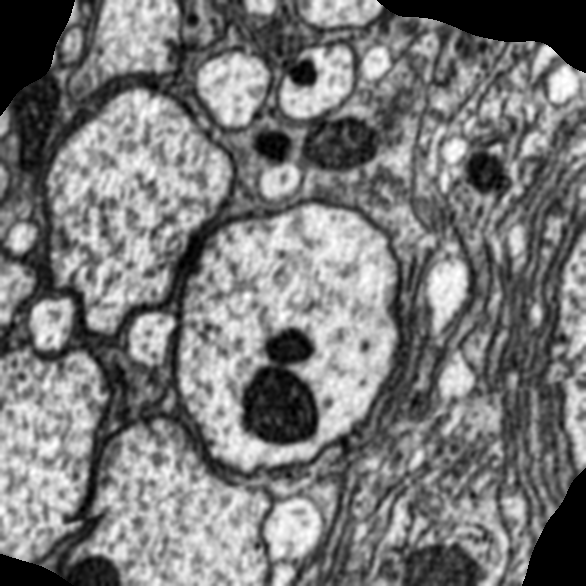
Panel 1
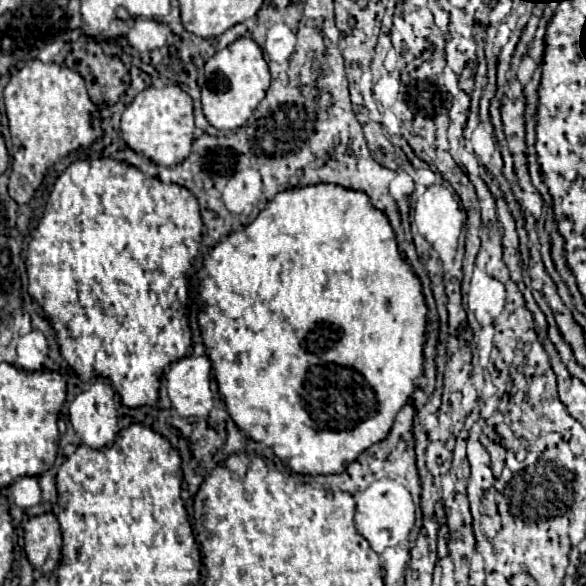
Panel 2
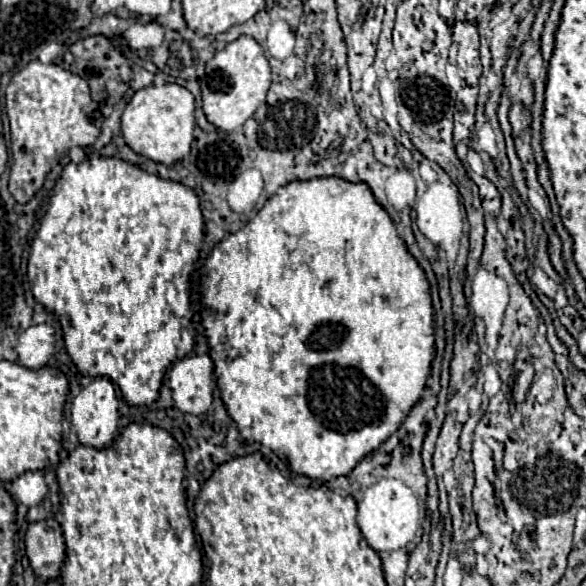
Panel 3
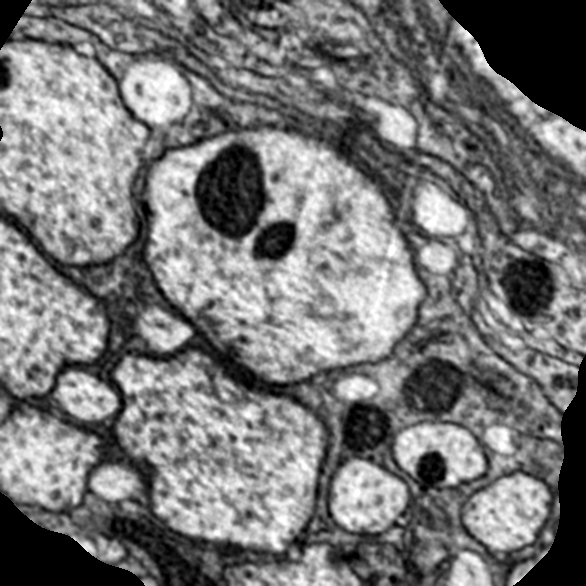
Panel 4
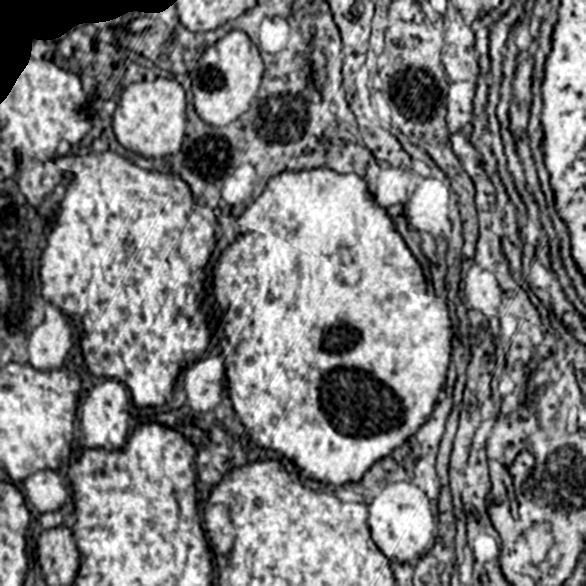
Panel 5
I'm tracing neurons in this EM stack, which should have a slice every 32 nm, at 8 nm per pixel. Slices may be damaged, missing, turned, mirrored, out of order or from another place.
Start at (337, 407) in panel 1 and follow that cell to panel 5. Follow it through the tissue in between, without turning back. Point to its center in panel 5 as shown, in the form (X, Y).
(335, 331)

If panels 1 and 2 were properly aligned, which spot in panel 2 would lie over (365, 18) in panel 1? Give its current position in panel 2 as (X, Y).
(250, 7)

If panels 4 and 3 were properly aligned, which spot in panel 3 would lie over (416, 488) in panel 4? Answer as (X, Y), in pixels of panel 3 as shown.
(195, 84)

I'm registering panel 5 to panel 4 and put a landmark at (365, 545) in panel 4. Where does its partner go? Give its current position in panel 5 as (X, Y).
(109, 94)

